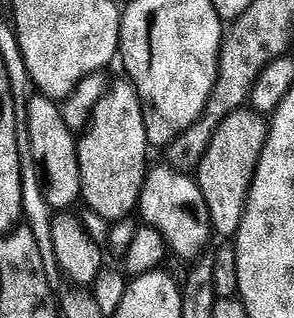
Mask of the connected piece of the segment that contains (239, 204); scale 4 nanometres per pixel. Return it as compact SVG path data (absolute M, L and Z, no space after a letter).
M243 107L228 115L212 135L198 165L196 180L204 195L206 210L210 212L210 224L215 234L230 238L237 234L246 210L246 199L254 182L258 160L269 133L267 118L250 107Z

